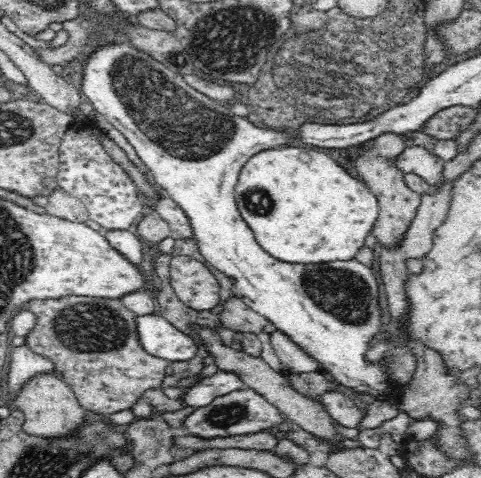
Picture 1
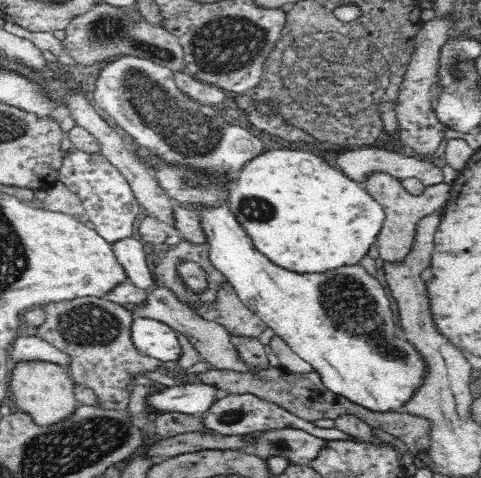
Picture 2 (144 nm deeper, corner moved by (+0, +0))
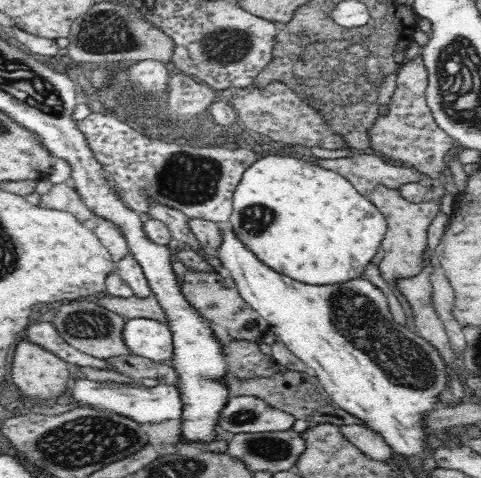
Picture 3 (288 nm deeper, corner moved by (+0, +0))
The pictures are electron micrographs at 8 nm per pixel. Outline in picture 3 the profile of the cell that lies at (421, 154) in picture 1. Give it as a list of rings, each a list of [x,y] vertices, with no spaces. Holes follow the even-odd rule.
[[[374,152],[374,154],[354,154],[348,158],[336,158],[336,160],[316,160],[312,156],[312,162],[318,166],[324,166],[328,170],[336,170],[336,174],[348,178],[358,190],[364,194],[370,192],[376,184],[386,184],[390,188],[400,188],[408,182],[420,182],[424,180],[424,172],[412,168],[410,164],[390,164],[384,162],[386,156]]]

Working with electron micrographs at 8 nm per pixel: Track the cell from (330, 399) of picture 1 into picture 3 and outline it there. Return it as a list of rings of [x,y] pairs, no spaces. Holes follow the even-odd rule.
[[[338,424],[336,426],[342,436],[346,436],[354,446],[358,446],[362,452],[370,454],[372,458],[380,460],[392,460],[392,446],[386,440],[386,436],[370,426],[360,424]]]

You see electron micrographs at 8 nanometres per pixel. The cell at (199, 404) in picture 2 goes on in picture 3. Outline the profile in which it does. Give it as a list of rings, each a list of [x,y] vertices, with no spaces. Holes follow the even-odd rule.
[[[78,376],[76,378],[76,388],[74,388],[74,398],[82,404],[88,404],[88,408],[108,408],[116,410],[128,418],[134,418],[140,424],[150,424],[150,422],[160,422],[160,420],[182,420],[184,410],[188,404],[184,404],[184,390],[180,386],[170,386],[160,382],[154,388],[144,388],[142,384],[114,384],[114,382],[92,382],[88,378]]]

